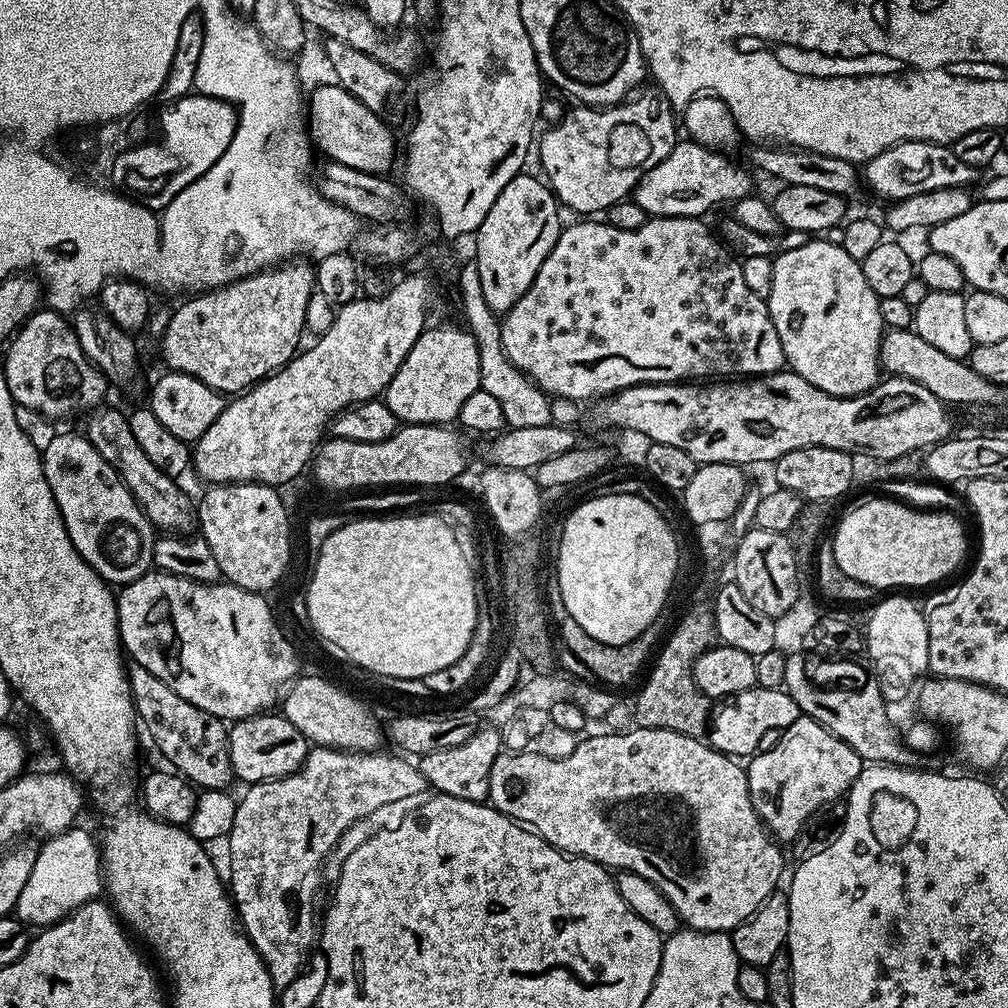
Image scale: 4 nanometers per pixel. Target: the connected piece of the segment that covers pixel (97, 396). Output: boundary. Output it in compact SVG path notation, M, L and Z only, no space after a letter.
M51 310L33 312L7 341L6 347L8 353L4 356L2 375L6 378L6 386L17 405L29 407L44 417L72 416L75 412L84 414L105 403L104 391L109 391L110 385L102 373L88 361L86 354L82 354L82 346L78 346L78 338L71 323L61 313Z

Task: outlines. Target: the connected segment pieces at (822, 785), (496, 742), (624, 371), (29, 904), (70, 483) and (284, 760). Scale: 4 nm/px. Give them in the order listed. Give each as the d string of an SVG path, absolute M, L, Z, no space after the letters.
M803 714L789 728L783 729L780 738L773 748L757 751L747 761L746 771L750 800L760 821L777 841L785 842L794 839L823 804L839 796L841 799L847 793L860 777L862 761L846 742Z
M481 726L460 746L450 746L450 750L434 750L434 754L419 757L418 767L429 789L432 788L442 796L453 796L479 804L488 800L490 770L500 755L502 755L501 733L487 726Z
M657 216L650 218L642 226L638 226L638 230L618 230L614 226L610 226L607 222L598 221L596 218L580 218L577 224L572 224L561 231L558 242L554 242L554 250L550 250L550 254L546 258L546 262L542 262L542 266L538 270L538 274L534 278L534 282L530 282L530 290L526 290L526 294L522 294L522 298L518 298L518 302L514 302L514 306L509 312L503 313L501 328L501 344L504 352L508 356L510 362L516 368L519 368L525 376L527 376L541 392L549 397L561 396L564 400L588 400L587 402L595 402L605 396L610 396L614 392L621 392L623 388L630 386L638 386L639 384L679 384L681 382L700 382L705 378L755 378L758 376L769 376L771 372L781 371L785 367L784 351L782 350L782 342L778 338L778 330L774 330L774 322L768 313L768 301L763 296L754 294L754 290L750 290L750 286L746 286L746 278L742 278L742 263L729 249L726 247L723 239L719 235L716 236L703 223L703 219L695 216Z
M81 826L67 828L56 836L47 837L39 845L34 870L22 886L22 894L16 903L15 915L25 925L47 926L65 920L83 904L97 899L102 892L102 861L97 837L92 837Z
M64 432L61 436L54 437L48 445L43 445L42 459L46 482L50 482L50 490L54 494L54 502L58 502L58 510L70 534L70 542L74 542L78 554L86 558L88 565L112 586L134 582L149 571L152 568L152 551L157 539L152 523L145 518L140 504L132 497L130 490L114 470L114 466L110 466L110 462L106 462L106 458L102 458L98 450L94 450L88 437Z
M257 714L245 720L237 720L228 728L228 753L232 763L232 775L245 785L263 780L277 780L299 770L306 762L310 741L283 714Z

